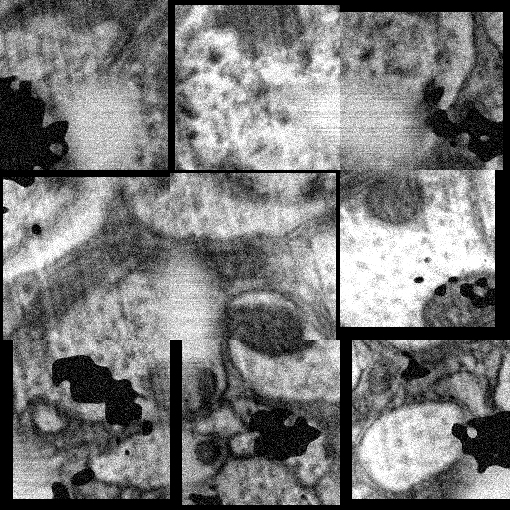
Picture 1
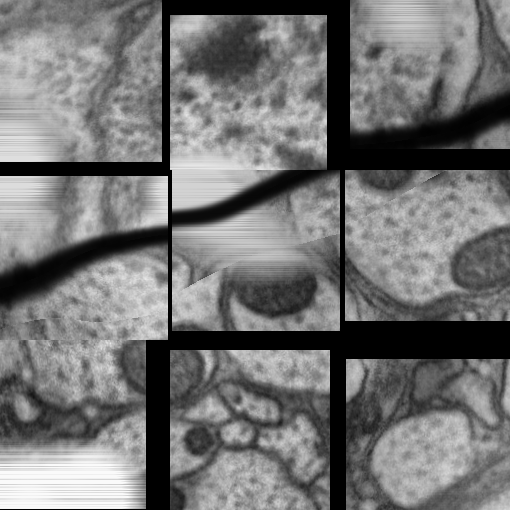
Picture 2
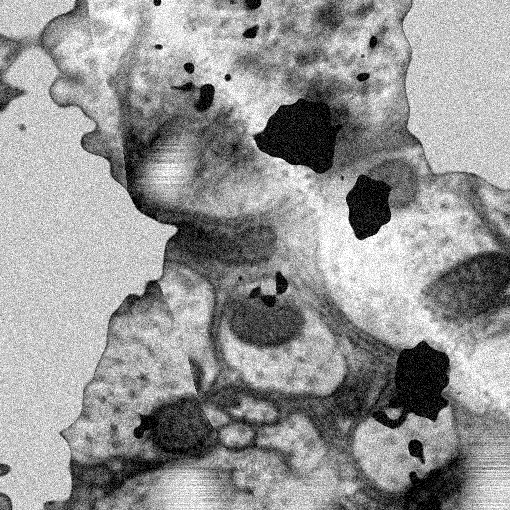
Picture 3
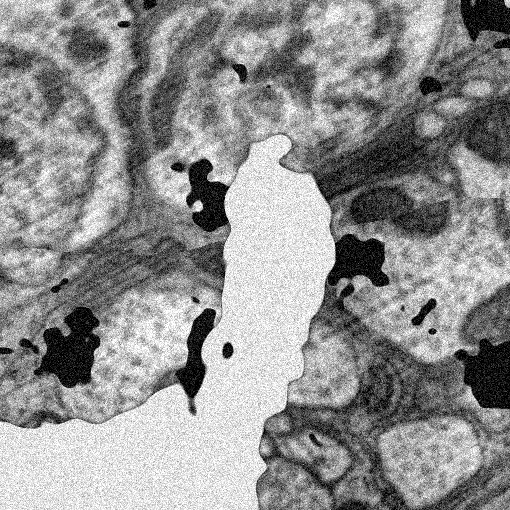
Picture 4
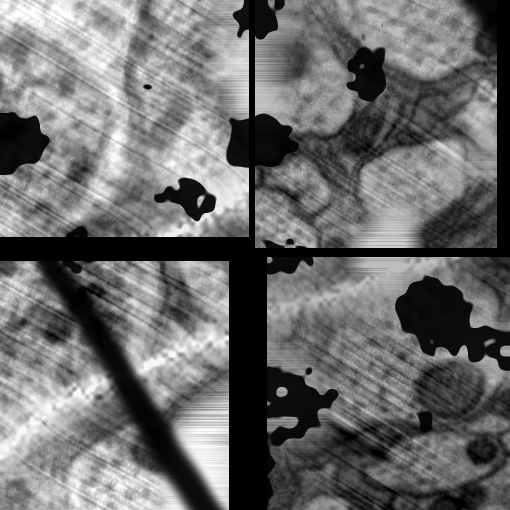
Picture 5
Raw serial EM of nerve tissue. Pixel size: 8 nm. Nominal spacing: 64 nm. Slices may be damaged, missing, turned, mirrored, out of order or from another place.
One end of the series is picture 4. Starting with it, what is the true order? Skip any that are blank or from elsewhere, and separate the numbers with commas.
4, 5, 3, 2, 1

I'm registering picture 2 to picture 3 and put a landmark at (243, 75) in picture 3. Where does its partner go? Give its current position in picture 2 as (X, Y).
(236, 144)

